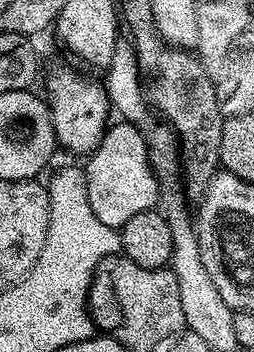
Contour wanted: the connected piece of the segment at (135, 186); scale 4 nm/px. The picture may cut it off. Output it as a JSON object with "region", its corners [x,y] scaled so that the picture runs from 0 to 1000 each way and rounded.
{"region":[[[496,344],[441,347],[409,372],[398,401],[374,415],[370,429],[335,452],[335,483],[343,489],[343,523],[350,526],[350,585],[366,605],[413,639],[476,651],[492,628],[539,616],[539,605],[571,605],[614,585],[634,545],[634,523],[610,497],[606,480],[587,457],[579,403],[559,369],[535,352]]]}

